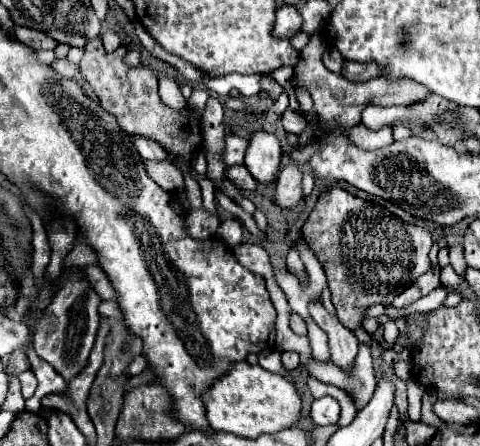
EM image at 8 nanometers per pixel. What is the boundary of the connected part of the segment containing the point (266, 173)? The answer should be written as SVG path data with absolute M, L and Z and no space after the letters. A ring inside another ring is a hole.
M256 131L248 139L244 165L252 173L252 177L260 183L272 183L278 175L282 149L276 135L266 131Z

